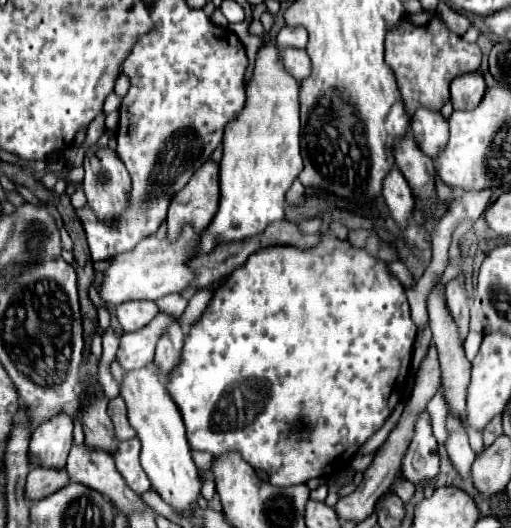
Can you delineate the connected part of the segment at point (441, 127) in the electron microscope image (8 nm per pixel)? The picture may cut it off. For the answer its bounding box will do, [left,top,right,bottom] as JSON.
[411,107,449,159]

